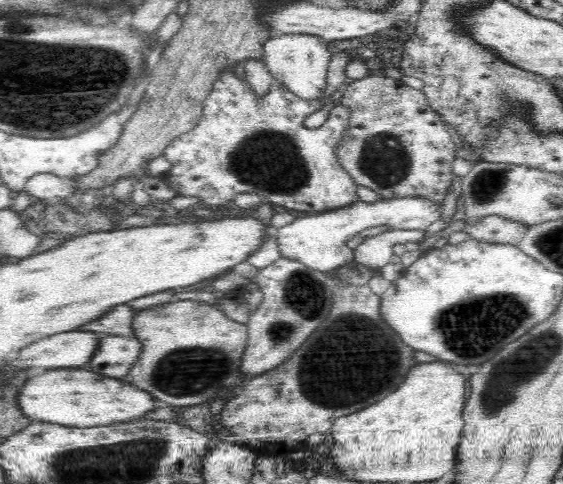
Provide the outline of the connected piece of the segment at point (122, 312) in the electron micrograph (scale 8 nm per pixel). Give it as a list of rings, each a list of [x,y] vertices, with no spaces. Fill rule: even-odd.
[[[121,304],[112,307],[97,320],[87,323],[85,327],[79,327],[77,331],[95,331],[95,333],[107,333],[107,335],[123,335],[133,338],[132,321],[135,318],[136,310],[129,307],[129,304]]]

